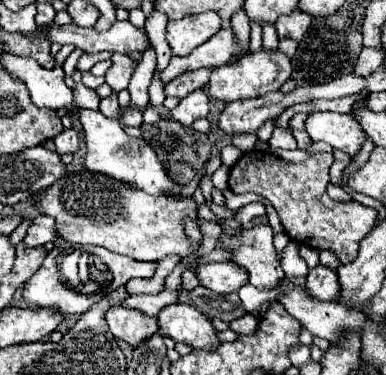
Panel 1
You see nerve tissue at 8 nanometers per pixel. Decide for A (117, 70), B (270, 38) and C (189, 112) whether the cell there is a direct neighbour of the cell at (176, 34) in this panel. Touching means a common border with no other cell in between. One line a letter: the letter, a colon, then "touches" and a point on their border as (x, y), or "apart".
A: apart
B: apart
C: apart

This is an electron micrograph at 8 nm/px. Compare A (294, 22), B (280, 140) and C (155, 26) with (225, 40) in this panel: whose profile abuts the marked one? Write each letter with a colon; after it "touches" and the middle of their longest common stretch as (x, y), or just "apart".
A: apart
B: apart
C: touches (167, 64)

